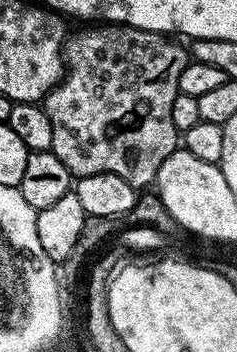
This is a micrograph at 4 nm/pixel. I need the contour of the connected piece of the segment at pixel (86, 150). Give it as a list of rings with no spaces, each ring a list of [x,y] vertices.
[[[92,23],[89,29],[80,29],[76,34],[69,36],[64,43],[64,76],[44,97],[42,102],[46,115],[50,119],[50,127],[54,127],[54,143],[51,152],[72,172],[73,178],[85,177],[86,175],[98,175],[109,173],[110,175],[122,175],[126,183],[137,187],[151,186],[158,175],[158,167],[172,152],[178,148],[178,134],[174,127],[174,119],[170,119],[170,107],[174,107],[174,99],[180,92],[180,76],[187,67],[190,53],[187,48],[179,45],[179,40],[163,33],[155,33],[149,29],[139,29],[133,25],[118,25],[115,23]]]

